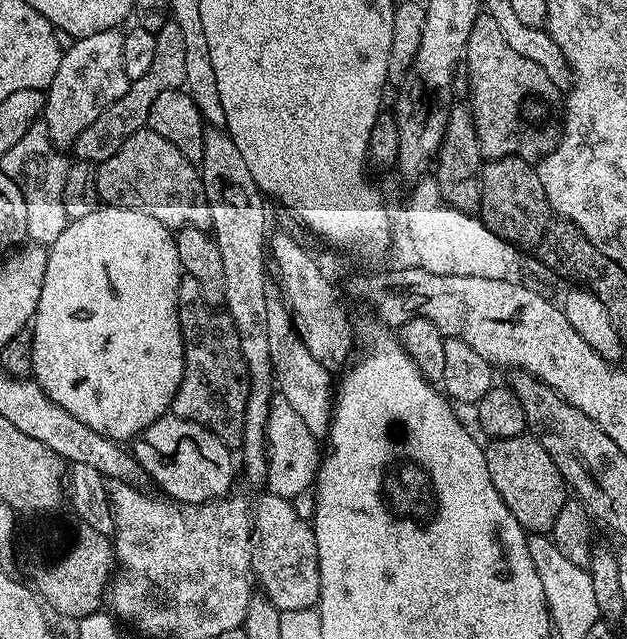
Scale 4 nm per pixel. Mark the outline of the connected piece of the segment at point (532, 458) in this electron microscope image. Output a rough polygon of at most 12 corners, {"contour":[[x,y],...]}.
{"contour":[[529,433],[487,441],[488,476],[523,530],[546,532],[568,501]]}

